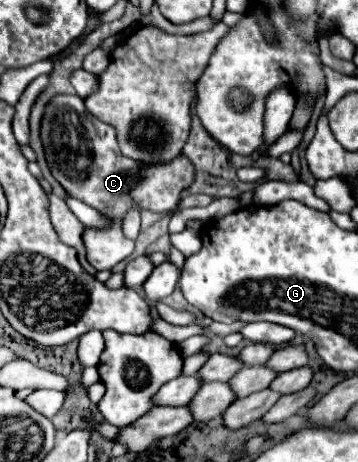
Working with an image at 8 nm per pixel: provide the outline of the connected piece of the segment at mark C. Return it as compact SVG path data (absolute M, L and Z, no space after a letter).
M55 95L49 99L41 119L41 141L49 169L63 189L113 219L123 219L129 207L175 213L181 191L193 183L193 165L181 155L163 165L141 165L123 157L115 129L95 119L77 95Z

